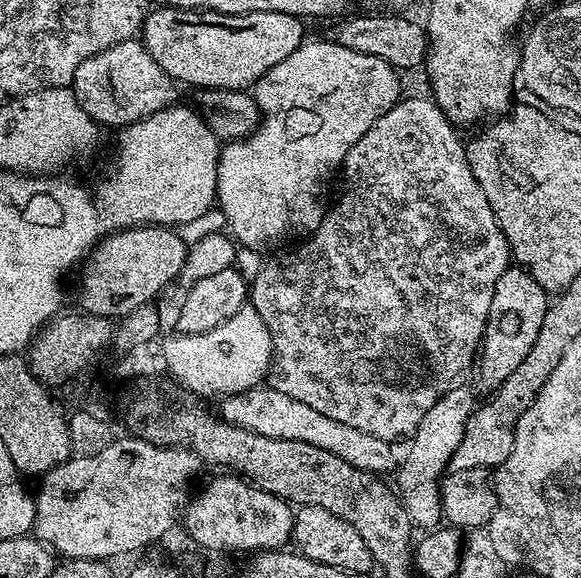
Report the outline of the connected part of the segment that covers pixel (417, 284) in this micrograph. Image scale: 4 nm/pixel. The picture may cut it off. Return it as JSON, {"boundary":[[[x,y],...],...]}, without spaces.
{"boundary":[[[402,97],[386,114],[379,116],[379,120],[375,120],[373,127],[347,152],[343,163],[345,191],[342,192],[341,199],[334,206],[332,203],[328,207],[327,213],[317,230],[306,237],[300,244],[294,245],[294,250],[289,250],[286,254],[281,254],[278,258],[271,259],[270,262],[268,260],[262,261],[259,272],[251,280],[251,305],[255,308],[255,312],[259,312],[273,345],[273,361],[269,364],[269,373],[267,375],[268,385],[272,386],[274,390],[283,392],[283,396],[291,396],[291,400],[300,400],[301,403],[307,404],[310,408],[315,408],[315,412],[323,412],[323,416],[331,416],[331,420],[339,420],[339,424],[351,424],[351,428],[359,428],[359,432],[371,432],[371,436],[379,436],[390,444],[396,443],[396,438],[402,438],[402,440],[412,438],[413,433],[419,428],[419,420],[423,420],[423,416],[427,416],[427,411],[455,385],[460,379],[457,377],[469,365],[469,369],[474,365],[475,359],[479,354],[481,338],[485,334],[487,316],[491,312],[491,296],[495,296],[495,284],[499,284],[499,276],[503,276],[503,272],[511,264],[507,240],[495,220],[495,212],[491,212],[491,204],[487,204],[487,196],[483,196],[483,188],[479,188],[479,180],[475,180],[475,176],[471,172],[471,164],[465,159],[465,142],[456,133],[460,134],[453,123],[445,117],[444,112],[437,107],[432,97]]]}

